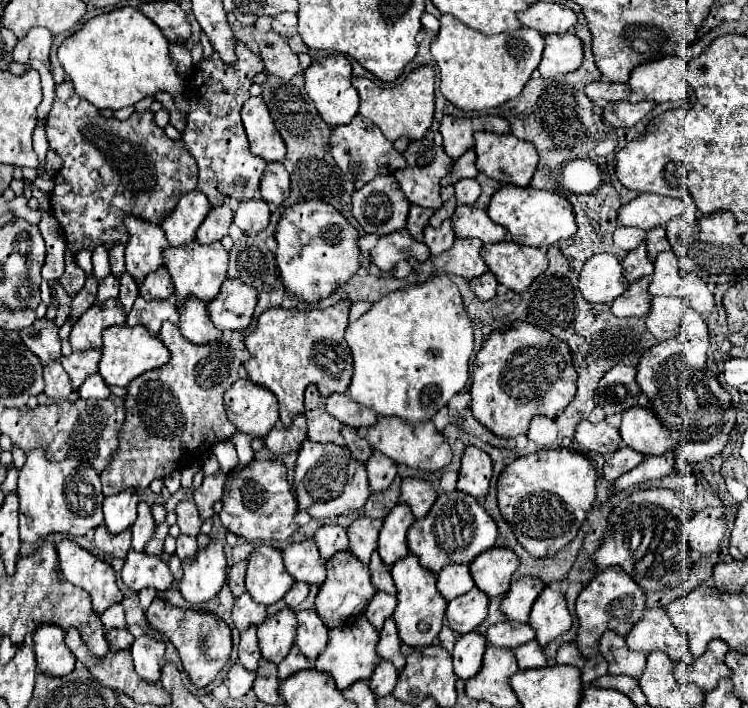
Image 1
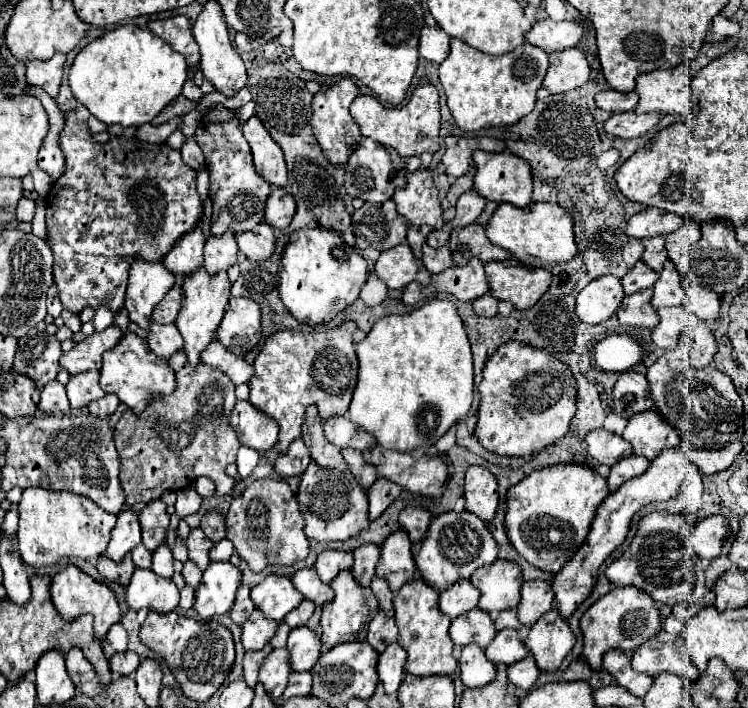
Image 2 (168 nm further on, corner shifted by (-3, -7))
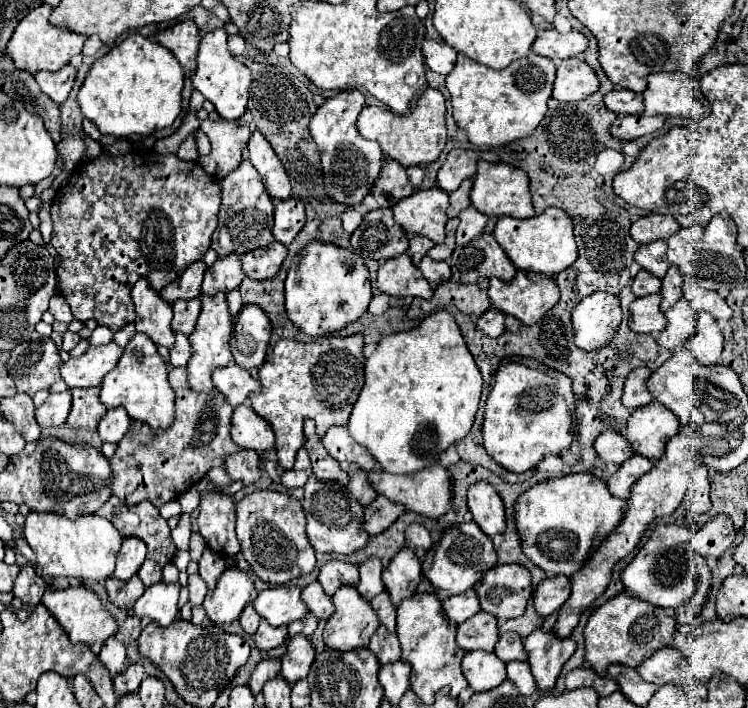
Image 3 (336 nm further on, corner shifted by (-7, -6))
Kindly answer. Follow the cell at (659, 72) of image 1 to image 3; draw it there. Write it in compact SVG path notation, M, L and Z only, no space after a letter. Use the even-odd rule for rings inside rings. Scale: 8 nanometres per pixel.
M657 72L647 76L645 114L647 116L687 116L699 120L703 104L695 96L695 80L683 72Z

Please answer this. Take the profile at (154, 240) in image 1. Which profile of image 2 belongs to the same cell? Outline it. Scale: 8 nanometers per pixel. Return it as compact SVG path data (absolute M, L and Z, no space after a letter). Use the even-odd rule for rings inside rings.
M135 259L129 269L129 285L125 297L129 319L137 323L143 331L149 331L151 313L173 283L175 275L167 275L167 271L163 271L163 263Z

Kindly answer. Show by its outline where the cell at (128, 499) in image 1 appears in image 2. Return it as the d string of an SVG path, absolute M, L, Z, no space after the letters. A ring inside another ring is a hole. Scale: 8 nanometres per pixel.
M121 511L117 515L115 531L111 533L111 541L107 547L107 557L115 563L121 563L127 553L131 553L141 543L141 531L137 513L133 511Z

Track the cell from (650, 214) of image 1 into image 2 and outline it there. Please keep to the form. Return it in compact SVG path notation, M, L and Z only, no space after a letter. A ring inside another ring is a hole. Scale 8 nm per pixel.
M645 209L637 215L633 215L627 221L627 227L623 229L627 237L633 239L643 239L643 237L655 237L655 235L669 235L671 231L675 231L679 225L683 223L683 219L675 213L665 213L659 209Z

